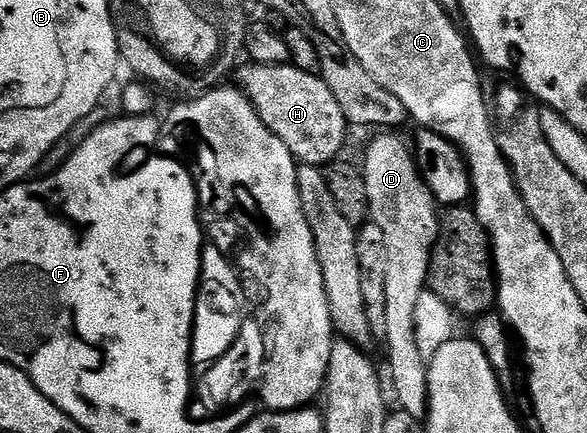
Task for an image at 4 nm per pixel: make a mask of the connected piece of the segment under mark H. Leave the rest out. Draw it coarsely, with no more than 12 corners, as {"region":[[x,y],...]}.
{"region":[[236,68],[263,125],[324,168],[347,124],[320,74]]}

